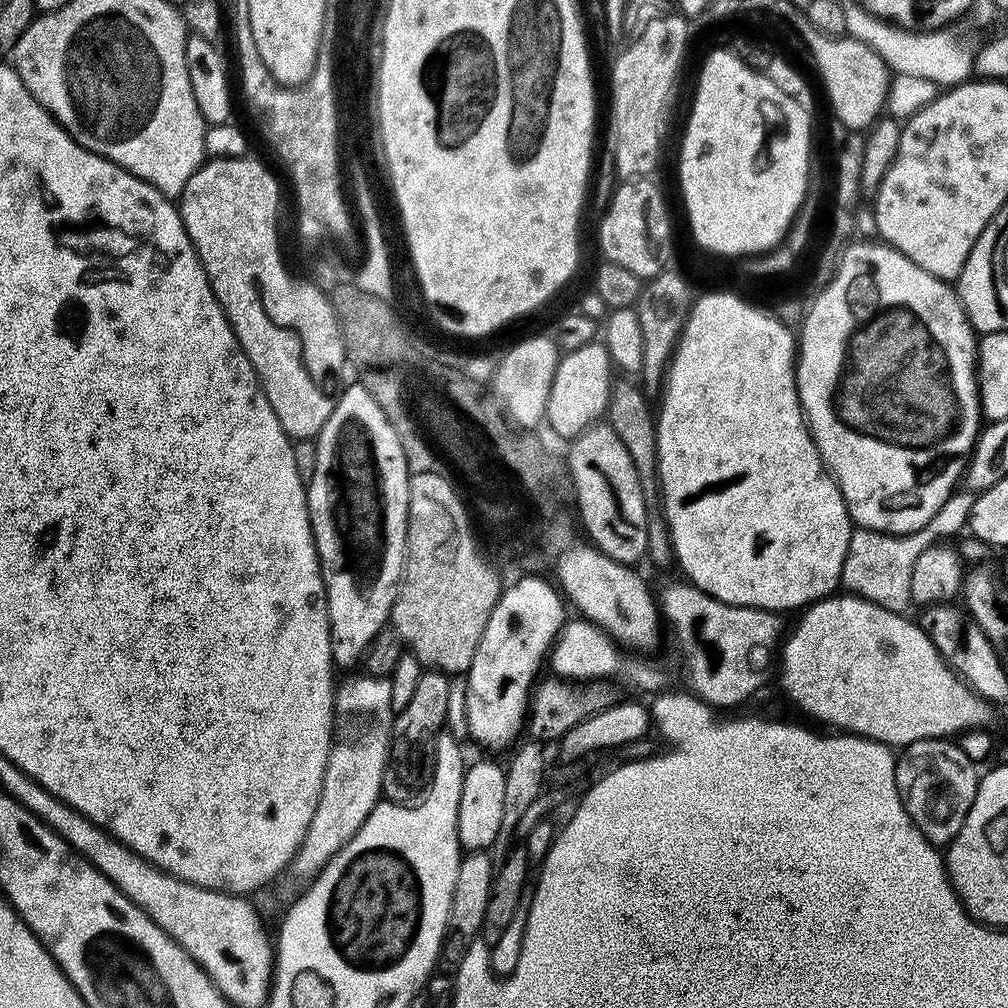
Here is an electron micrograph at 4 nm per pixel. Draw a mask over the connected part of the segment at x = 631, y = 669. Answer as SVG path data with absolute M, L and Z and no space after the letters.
M583 618L569 619L556 637L550 653L550 668L557 677L571 682L587 682L591 680L605 680L612 676L621 676L628 684L641 688L644 692L656 692L664 684L664 672L654 661L644 659L636 654L624 657L615 640L597 624Z

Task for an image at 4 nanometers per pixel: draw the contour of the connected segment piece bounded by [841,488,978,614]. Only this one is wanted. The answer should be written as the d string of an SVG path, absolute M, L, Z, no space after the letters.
M965 488L954 492L926 526L904 536L894 536L871 528L855 529L847 546L846 560L843 562L843 589L870 601L871 604L882 606L883 609L905 613L912 601L911 575L918 555L940 539L948 540L960 530L962 532L967 527L970 510L977 498L977 493Z

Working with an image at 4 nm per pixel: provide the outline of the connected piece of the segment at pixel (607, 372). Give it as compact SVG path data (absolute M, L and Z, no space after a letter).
M593 342L580 349L569 351L556 366L556 377L548 395L547 427L552 427L560 436L575 438L585 428L597 423L607 413L614 387L614 365L603 342Z

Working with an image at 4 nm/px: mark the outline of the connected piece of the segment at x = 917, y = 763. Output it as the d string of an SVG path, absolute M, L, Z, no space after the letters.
M944 738L919 740L905 745L901 752L892 786L898 790L903 806L923 836L939 848L950 844L965 822L977 794L980 777L977 765L966 758L957 743Z

